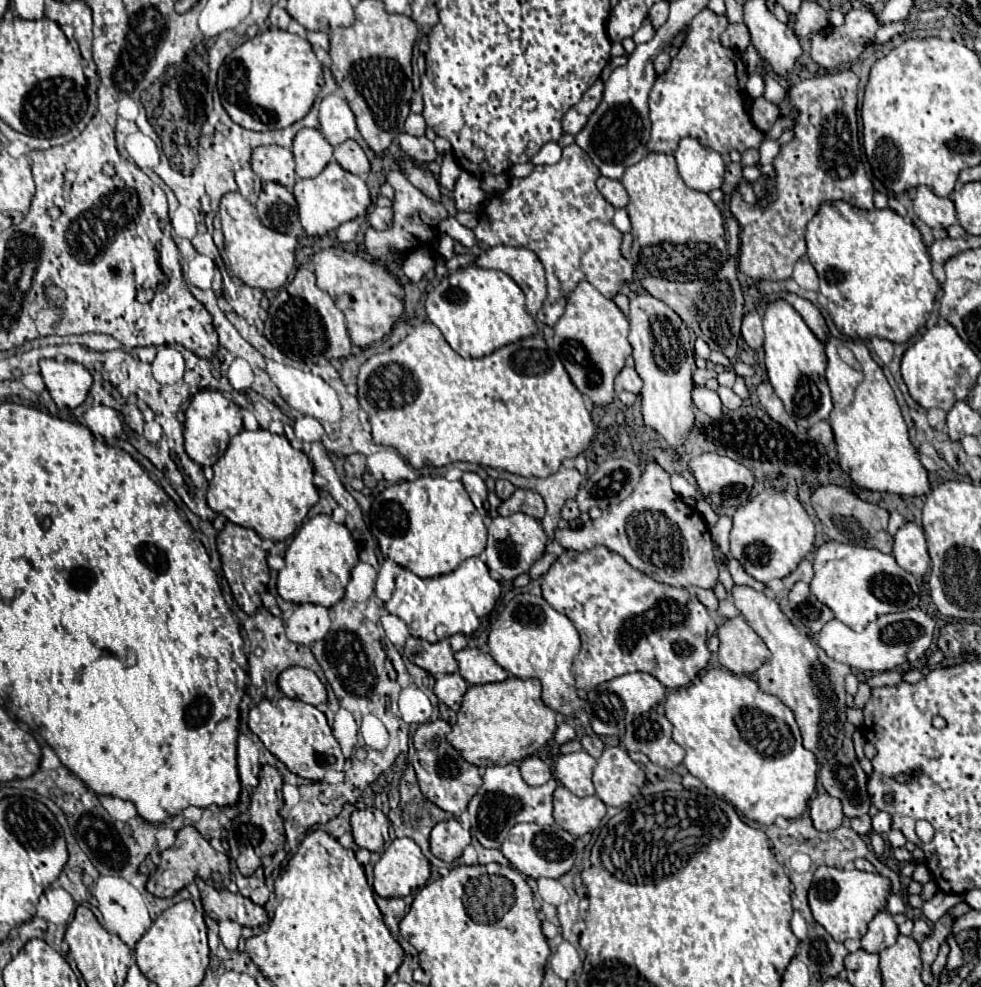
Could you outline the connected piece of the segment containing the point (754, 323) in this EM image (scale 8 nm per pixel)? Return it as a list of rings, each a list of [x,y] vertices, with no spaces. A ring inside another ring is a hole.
[[[749,309],[745,315],[743,315],[743,327],[741,327],[741,333],[743,333],[743,339],[745,343],[757,351],[761,349],[763,345],[763,323],[761,323],[761,317],[755,309]]]

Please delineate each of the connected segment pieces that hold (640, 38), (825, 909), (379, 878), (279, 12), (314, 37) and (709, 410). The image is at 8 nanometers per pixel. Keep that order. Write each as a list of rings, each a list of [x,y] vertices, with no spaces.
[[[645,19],[643,27],[633,35],[633,41],[639,45],[639,43],[645,43],[645,41],[651,41],[653,35],[655,35],[655,31],[653,31],[653,27],[651,27],[651,21]]]
[[[819,867],[813,875],[809,889],[809,905],[817,923],[821,923],[835,941],[861,939],[867,931],[869,921],[877,911],[885,911],[887,897],[891,895],[891,881],[879,873],[865,873],[859,869],[837,869]]]
[[[409,837],[395,839],[375,865],[373,889],[381,897],[407,897],[425,887],[431,865]]]
[[[275,5],[275,7],[271,9],[271,13],[269,13],[269,21],[271,21],[271,25],[273,25],[273,27],[287,29],[287,25],[291,23],[291,17],[289,17],[289,13],[287,13],[283,7]]]
[[[309,31],[309,33],[307,33],[307,41],[313,45],[315,51],[329,47],[329,37],[327,37],[327,33],[319,33],[319,31],[311,33],[311,31]]]
[[[695,387],[693,389],[693,403],[699,411],[707,413],[707,415],[721,415],[721,399],[717,395],[717,391],[707,389],[707,387]]]

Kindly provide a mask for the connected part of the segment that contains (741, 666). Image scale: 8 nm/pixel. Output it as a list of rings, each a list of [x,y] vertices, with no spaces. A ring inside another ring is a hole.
[[[741,615],[727,619],[717,629],[717,637],[721,641],[719,663],[737,675],[751,675],[769,659],[765,641]]]

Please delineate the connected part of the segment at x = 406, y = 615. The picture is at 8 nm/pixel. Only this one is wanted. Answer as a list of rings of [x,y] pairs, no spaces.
[[[469,557],[453,573],[435,579],[421,579],[413,571],[401,569],[397,577],[397,589],[385,603],[385,609],[401,617],[413,637],[437,643],[451,637],[453,633],[471,635],[481,625],[481,617],[491,613],[499,595],[501,585],[491,577],[485,561],[481,557]]]

